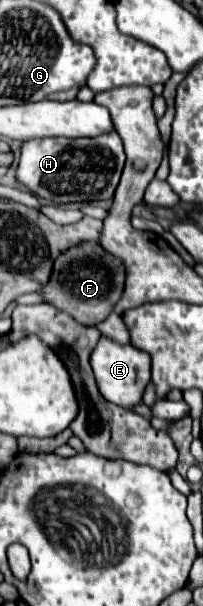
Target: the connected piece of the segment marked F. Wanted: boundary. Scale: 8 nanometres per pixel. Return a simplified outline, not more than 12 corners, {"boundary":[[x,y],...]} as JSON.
{"boundary":[[85,242],[57,258],[41,294],[77,322],[111,314],[123,262]]}

